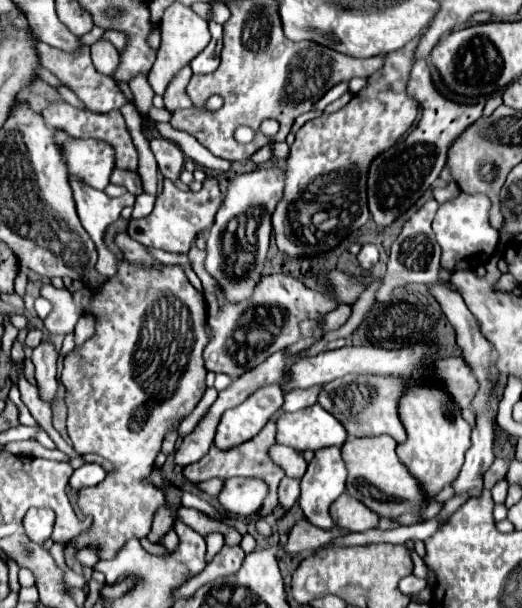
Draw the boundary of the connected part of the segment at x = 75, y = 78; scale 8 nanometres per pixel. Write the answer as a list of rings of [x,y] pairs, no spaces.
[[[40,43],[38,45],[38,53],[42,57],[42,65],[48,71],[52,71],[58,79],[62,79],[86,103],[86,107],[90,111],[94,111],[94,113],[110,113],[112,109],[120,109],[126,103],[126,97],[122,95],[122,91],[118,89],[118,85],[114,83],[114,79],[108,77],[108,75],[102,75],[102,73],[98,73],[94,69],[88,47],[78,49],[76,53],[64,53],[64,51],[56,49],[56,47]]]

